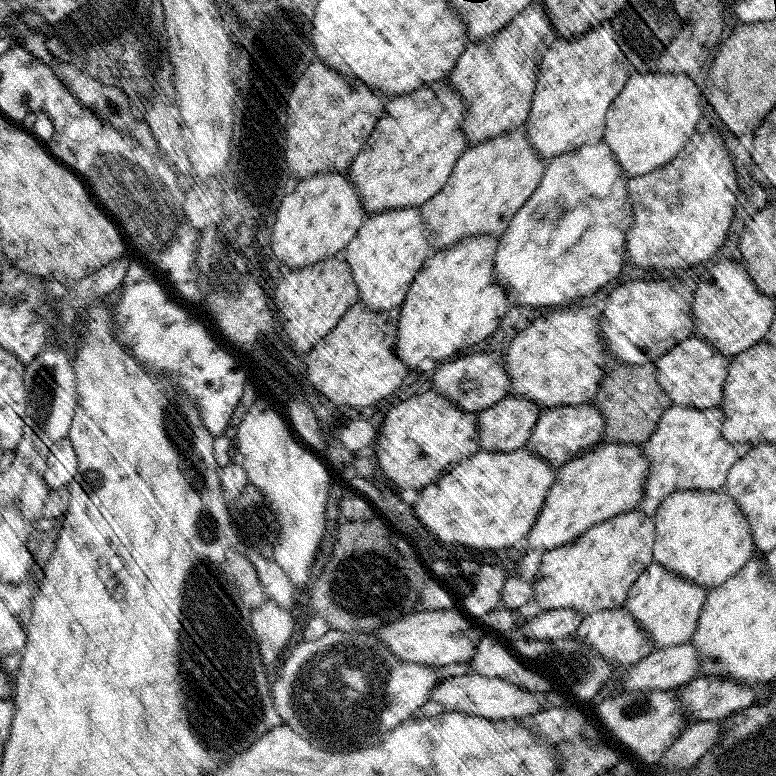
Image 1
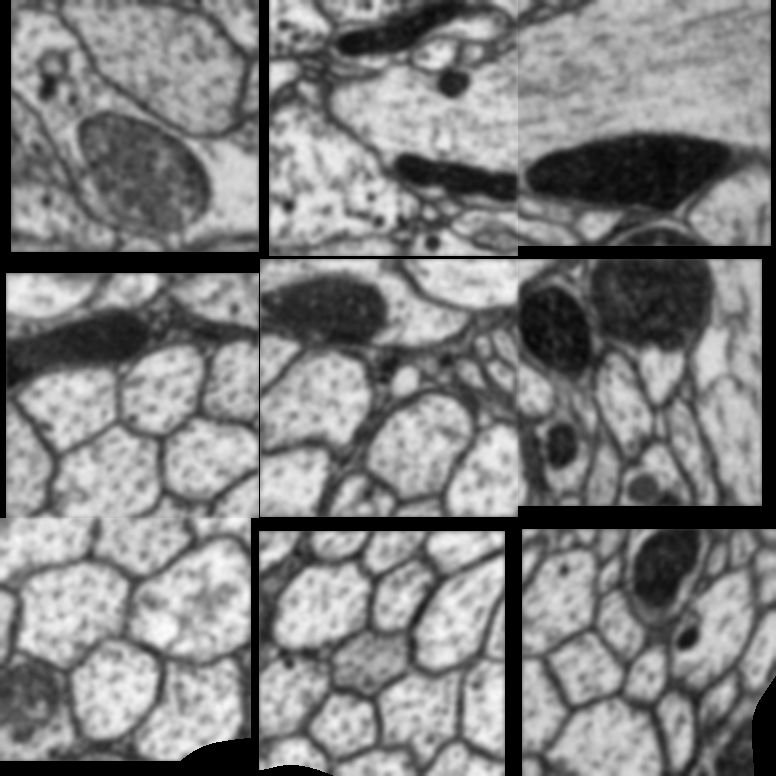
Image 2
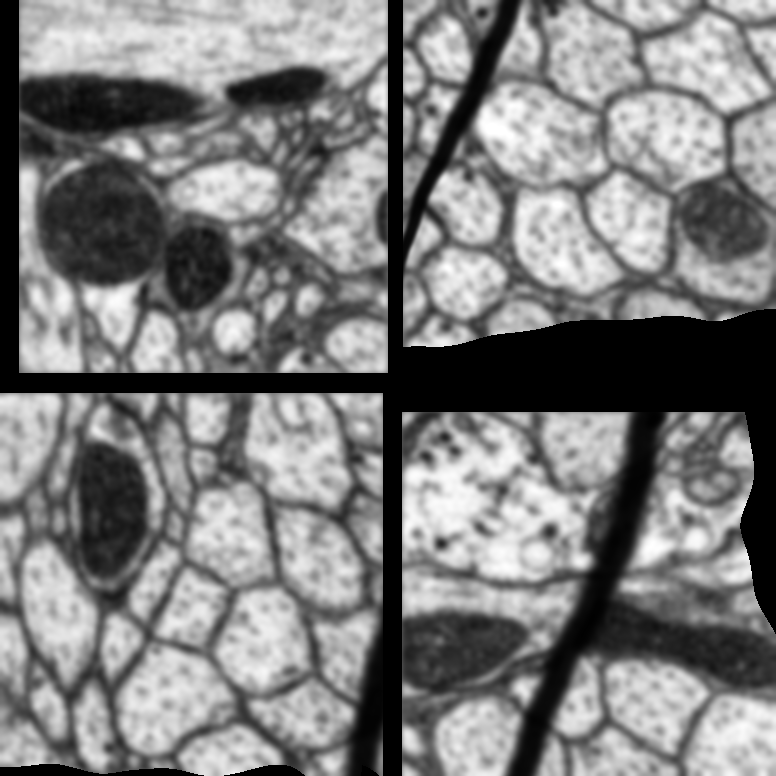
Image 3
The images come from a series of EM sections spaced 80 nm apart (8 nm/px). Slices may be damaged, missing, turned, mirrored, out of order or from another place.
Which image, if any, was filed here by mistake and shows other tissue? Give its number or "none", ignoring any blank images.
none

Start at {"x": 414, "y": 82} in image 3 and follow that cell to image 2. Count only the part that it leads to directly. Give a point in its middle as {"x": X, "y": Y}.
{"x": 398, "y": 539}

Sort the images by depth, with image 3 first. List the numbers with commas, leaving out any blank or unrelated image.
3, 2, 1

